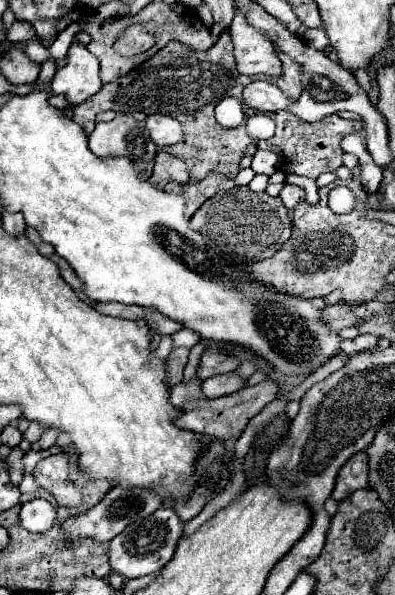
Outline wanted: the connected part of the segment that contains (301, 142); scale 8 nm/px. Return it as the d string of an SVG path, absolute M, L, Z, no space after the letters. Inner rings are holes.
M286 111L272 113L272 119L276 119L276 132L270 139L262 141L262 149L276 153L280 158L278 169L284 173L296 173L310 179L316 179L320 173L336 171L342 165L342 149L340 141L352 133L364 127L362 121L346 121L338 117L328 117L320 123L306 123Z

